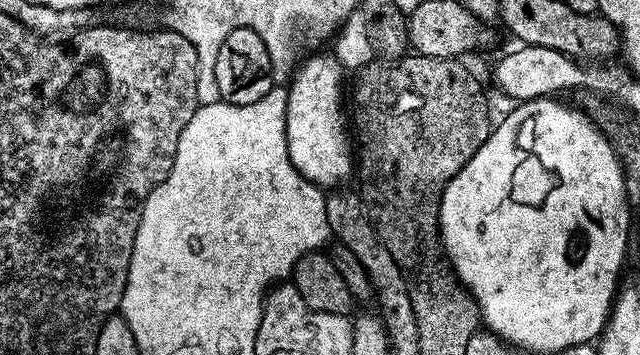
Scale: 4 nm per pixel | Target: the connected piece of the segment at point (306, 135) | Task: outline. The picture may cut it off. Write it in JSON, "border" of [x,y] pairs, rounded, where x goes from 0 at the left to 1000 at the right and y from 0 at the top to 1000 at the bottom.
{"border":[[[519,152],[488,158],[478,169],[461,194],[448,239],[450,442],[475,504],[500,521],[502,532],[519,535],[536,521],[531,515],[553,485],[553,417],[547,403],[547,361],[541,346],[541,248],[536,248],[539,206],[531,172]]]}

